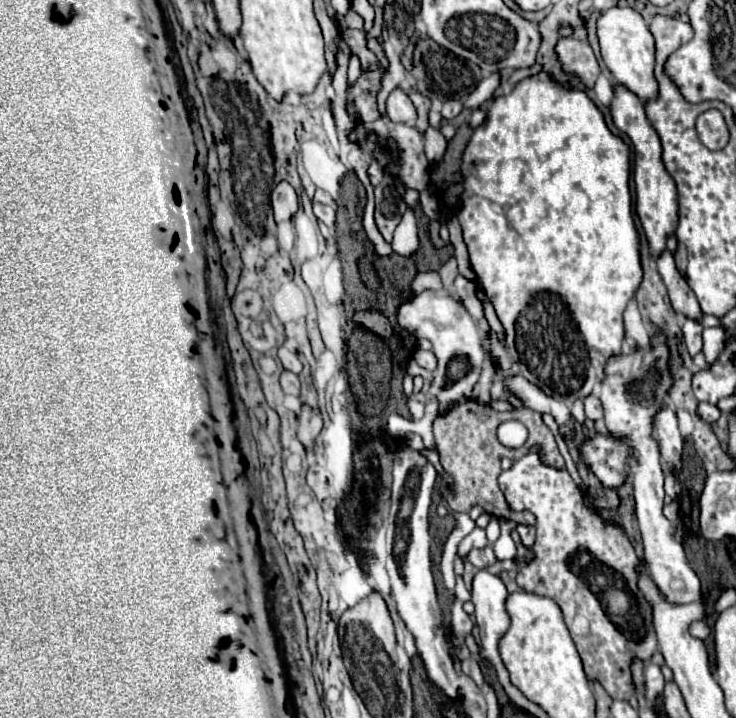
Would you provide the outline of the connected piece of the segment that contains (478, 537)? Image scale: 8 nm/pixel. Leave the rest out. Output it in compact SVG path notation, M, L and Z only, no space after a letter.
M474 528L458 546L458 554L464 558L472 548L484 548L488 546L488 540L486 540L486 534L482 528Z

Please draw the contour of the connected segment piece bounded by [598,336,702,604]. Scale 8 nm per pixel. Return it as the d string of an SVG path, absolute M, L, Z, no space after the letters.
M656 336L650 354L638 350L636 354L614 356L608 360L606 378L598 396L602 400L608 432L614 434L614 438L626 438L626 446L630 446L628 466L634 484L636 514L644 540L644 554L650 564L650 574L670 602L688 604L700 600L700 580L688 566L682 544L674 540L674 532L680 528L680 522L668 522L662 514L664 474L660 468L658 442L652 436L652 416L662 408L670 384L672 378L668 372L668 348L664 346L664 340Z

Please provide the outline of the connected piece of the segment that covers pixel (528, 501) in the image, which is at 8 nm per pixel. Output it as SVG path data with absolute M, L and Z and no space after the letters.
M532 446L526 456L516 460L512 468L504 470L498 478L500 490L504 492L510 510L528 510L536 516L536 542L532 546L534 558L518 570L516 582L522 590L548 596L560 606L588 680L592 684L600 682L614 700L630 700L634 694L630 660L642 658L648 662L650 656L658 650L656 636L652 634L650 624L642 634L626 634L618 630L618 626L606 618L598 596L590 590L590 582L598 574L596 566L608 566L610 570L618 572L628 584L626 590L630 590L630 594L642 602L642 616L648 622L650 610L638 592L637 573L634 572L640 560L624 528L604 522L586 502L580 488L572 482L566 470L554 470L554 466L546 466L542 462L540 450L542 446Z

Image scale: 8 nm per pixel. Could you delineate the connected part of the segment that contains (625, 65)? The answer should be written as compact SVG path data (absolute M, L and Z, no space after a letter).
M614 6L602 12L596 28L602 60L616 78L616 82L624 84L644 102L654 100L658 96L658 86L654 80L654 36L650 34L642 14L628 6Z

